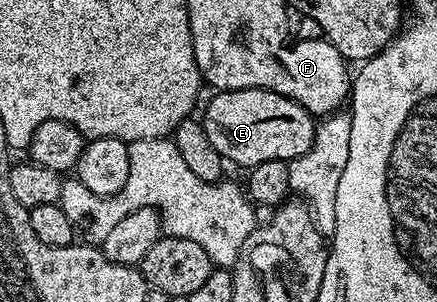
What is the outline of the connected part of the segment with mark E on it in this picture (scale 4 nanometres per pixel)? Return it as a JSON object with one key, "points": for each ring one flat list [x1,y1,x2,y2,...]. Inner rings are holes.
{"points":[[227,89,213,94,215,97,206,105,206,114,200,117,203,131,208,135,208,143,227,162,234,165,253,167,269,161,289,163,294,157,304,154,310,147,314,132,315,120,302,106,284,95,273,93,270,89]]}

